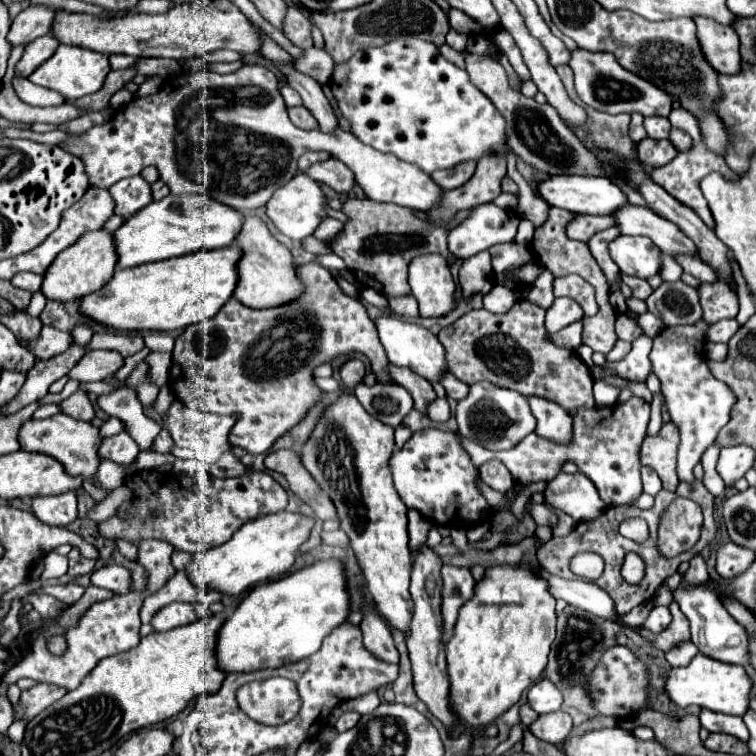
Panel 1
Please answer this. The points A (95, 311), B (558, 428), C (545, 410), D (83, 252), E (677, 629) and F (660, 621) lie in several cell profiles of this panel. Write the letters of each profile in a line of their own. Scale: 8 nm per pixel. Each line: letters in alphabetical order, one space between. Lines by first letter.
A
B C
D
E
F

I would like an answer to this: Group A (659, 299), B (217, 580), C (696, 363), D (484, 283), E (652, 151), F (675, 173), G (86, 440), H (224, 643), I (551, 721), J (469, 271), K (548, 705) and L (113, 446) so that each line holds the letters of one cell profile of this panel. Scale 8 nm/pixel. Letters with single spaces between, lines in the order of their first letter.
A
B
C
D J
E
F
G
H
I
K
L

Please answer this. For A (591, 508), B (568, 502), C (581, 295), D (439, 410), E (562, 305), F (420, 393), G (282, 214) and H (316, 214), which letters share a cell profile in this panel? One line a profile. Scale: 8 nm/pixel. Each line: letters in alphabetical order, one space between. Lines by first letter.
A B
C
D
E
F
G H

